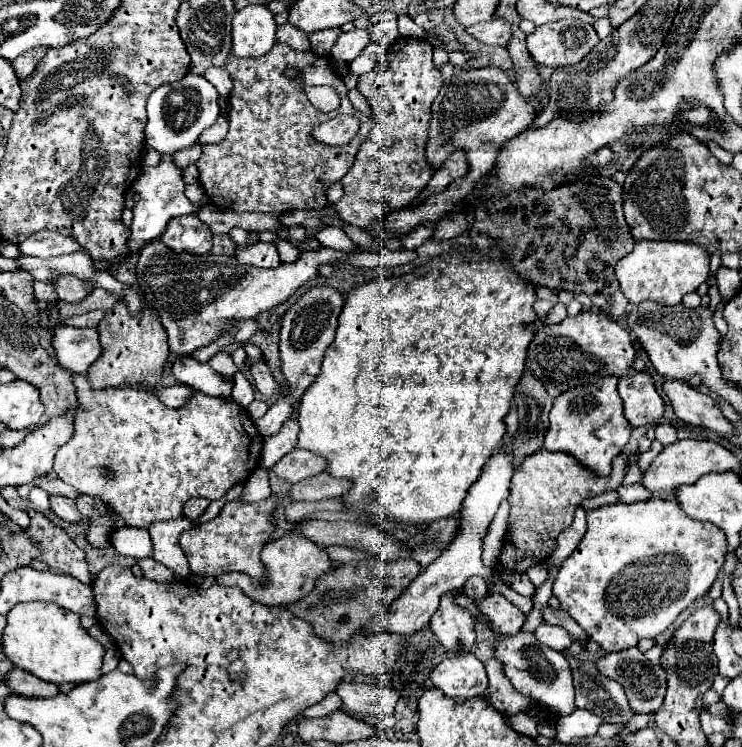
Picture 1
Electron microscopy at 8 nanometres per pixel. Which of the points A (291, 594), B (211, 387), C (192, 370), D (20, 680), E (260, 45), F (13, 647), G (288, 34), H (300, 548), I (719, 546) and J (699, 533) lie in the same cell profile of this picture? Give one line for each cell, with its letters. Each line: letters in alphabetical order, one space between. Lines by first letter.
A H
B C
D
E
F
G
I J

